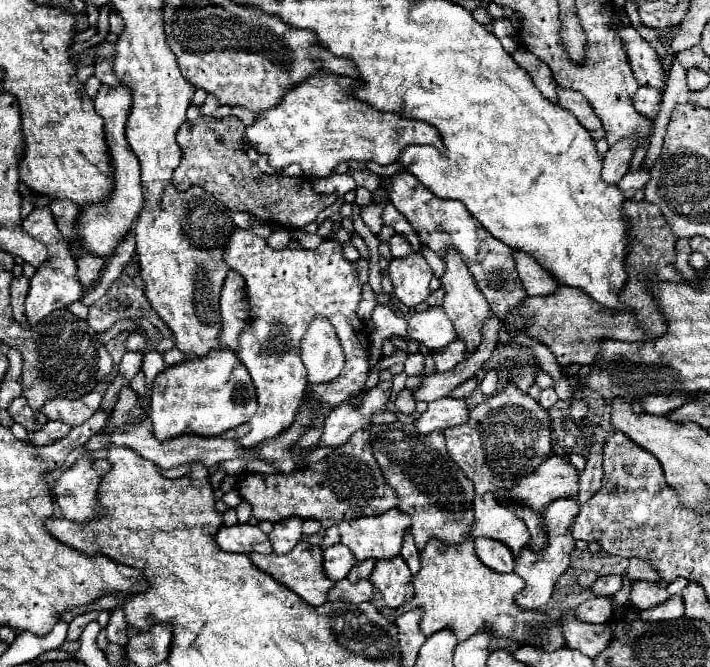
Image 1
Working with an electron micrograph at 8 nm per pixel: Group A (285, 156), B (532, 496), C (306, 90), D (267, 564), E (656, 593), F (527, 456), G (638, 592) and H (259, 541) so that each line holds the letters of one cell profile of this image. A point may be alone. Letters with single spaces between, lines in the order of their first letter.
A C
B
D
E G
F
H

